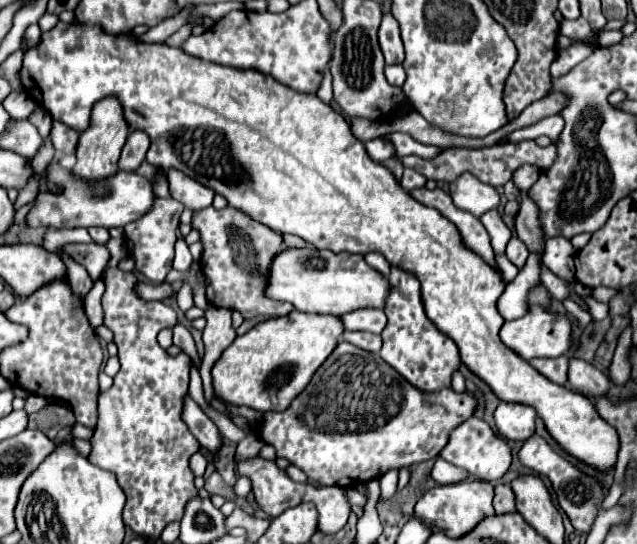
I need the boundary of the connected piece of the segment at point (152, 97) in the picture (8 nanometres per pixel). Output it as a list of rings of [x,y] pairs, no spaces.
[[[59,21],[51,31],[45,31],[41,35],[41,41],[31,47],[25,57],[23,57],[23,67],[21,67],[21,73],[19,73],[19,81],[25,89],[25,93],[37,103],[41,105],[45,111],[49,111],[49,115],[55,119],[55,121],[61,121],[69,127],[73,127],[75,131],[85,131],[89,121],[91,121],[91,109],[97,101],[105,99],[105,97],[117,97],[119,101],[125,103],[125,121],[129,123],[129,127],[133,131],[141,129],[149,135],[151,139],[151,149],[147,153],[147,161],[161,169],[161,171],[169,171],[169,169],[179,169],[183,171],[185,175],[197,179],[199,183],[205,183],[207,187],[211,187],[215,193],[223,195],[231,207],[235,209],[241,209],[245,211],[249,217],[253,217],[255,221],[267,225],[269,229],[273,231],[279,231],[279,233],[293,233],[293,235],[299,235],[301,239],[305,239],[307,243],[315,245],[317,249],[329,249],[333,253],[359,253],[359,255],[365,255],[369,251],[379,251],[385,255],[385,259],[391,263],[391,265],[399,265],[411,273],[417,275],[417,279],[421,281],[421,297],[423,297],[423,305],[425,305],[425,313],[427,317],[443,331],[447,333],[459,347],[459,353],[461,353],[461,361],[475,373],[479,375],[491,389],[493,393],[501,399],[501,401],[513,401],[513,403],[525,403],[525,405],[531,405],[537,409],[537,415],[545,421],[549,433],[553,435],[553,439],[573,457],[581,459],[583,463],[591,465],[591,467],[597,467],[601,471],[609,471],[615,461],[617,461],[617,451],[619,451],[619,437],[617,437],[617,431],[613,429],[613,425],[609,425],[595,409],[595,405],[585,397],[585,395],[579,395],[579,393],[573,393],[571,389],[565,389],[561,385],[553,385],[553,381],[545,381],[545,377],[541,377],[527,361],[521,361],[521,357],[517,357],[515,353],[509,353],[509,349],[505,349],[505,345],[501,345],[501,339],[499,339],[499,329],[501,325],[505,323],[501,317],[499,317],[499,311],[497,311],[497,299],[499,295],[503,293],[505,285],[503,285],[503,277],[501,273],[493,271],[479,255],[475,255],[473,251],[469,251],[467,247],[461,245],[461,237],[457,233],[457,229],[453,227],[451,221],[447,221],[439,211],[431,209],[431,207],[425,207],[421,203],[417,203],[405,189],[401,189],[401,185],[395,181],[395,177],[379,163],[373,163],[369,159],[369,155],[365,153],[365,147],[359,139],[355,139],[355,135],[351,133],[351,125],[345,121],[343,115],[339,115],[337,111],[333,111],[329,105],[325,105],[317,95],[307,95],[307,93],[297,93],[293,89],[289,89],[287,85],[281,85],[279,81],[275,81],[273,77],[269,75],[263,75],[261,71],[257,69],[237,69],[237,67],[225,67],[225,65],[217,65],[217,63],[211,63],[211,61],[203,61],[203,59],[197,59],[197,57],[191,57],[191,55],[185,55],[183,49],[179,47],[169,47],[165,43],[141,43],[135,39],[133,33],[119,33],[119,35],[113,35],[113,33],[105,33],[101,29],[101,25],[85,25],[85,23],[73,23],[73,25],[67,25],[63,21]]]

